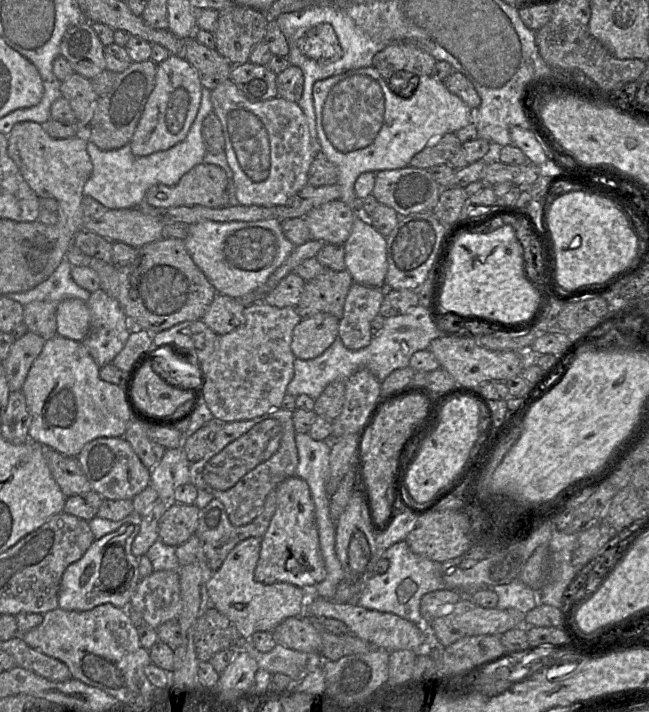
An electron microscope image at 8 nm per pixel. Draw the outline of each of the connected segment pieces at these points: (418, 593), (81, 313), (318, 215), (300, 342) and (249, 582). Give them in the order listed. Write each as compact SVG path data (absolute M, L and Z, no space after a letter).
M405 540L393 544L382 557L389 561L389 568L386 573L374 574L368 580L360 593L358 605L369 610L392 613L416 625L423 625L421 598L429 592L447 588L441 576L442 563L415 554Z
M72 298L57 304L57 335L82 342L89 332L90 321L85 301Z
M332 200L311 209L305 216L311 239L344 244L351 234L355 214L342 200Z
M316 313L302 318L294 327L291 350L298 359L320 356L338 337L339 318L329 313Z
M250 537L238 543L227 555L222 566L214 571L207 583L211 607L225 615L236 626L242 641L256 632L272 632L289 617L305 613L310 591L288 583L263 584L255 579L261 538Z

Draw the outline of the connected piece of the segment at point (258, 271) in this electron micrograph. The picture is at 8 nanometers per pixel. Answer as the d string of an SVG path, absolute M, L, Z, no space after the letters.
M277 218L249 222L206 220L193 223L188 226L184 243L192 260L217 293L235 299L245 298L264 284L295 248L285 237L281 220Z

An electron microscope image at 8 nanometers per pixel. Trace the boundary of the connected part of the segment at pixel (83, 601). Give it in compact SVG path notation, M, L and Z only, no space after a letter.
M129 522L95 540L81 559L69 565L62 575L58 595L59 608L67 611L88 611L102 604L127 609L140 582L139 558L132 552L132 543L139 533L138 522Z

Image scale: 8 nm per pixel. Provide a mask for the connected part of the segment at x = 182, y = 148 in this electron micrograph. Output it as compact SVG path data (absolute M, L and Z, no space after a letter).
M203 86L200 108L186 138L167 150L146 156L135 156L129 144L119 149L102 150L88 141L87 152L92 161L93 170L84 185L83 194L96 199L107 209L126 209L142 205L147 190L154 185L177 184L185 173L203 162L207 150L202 138L202 124L211 112L213 112L211 90Z

